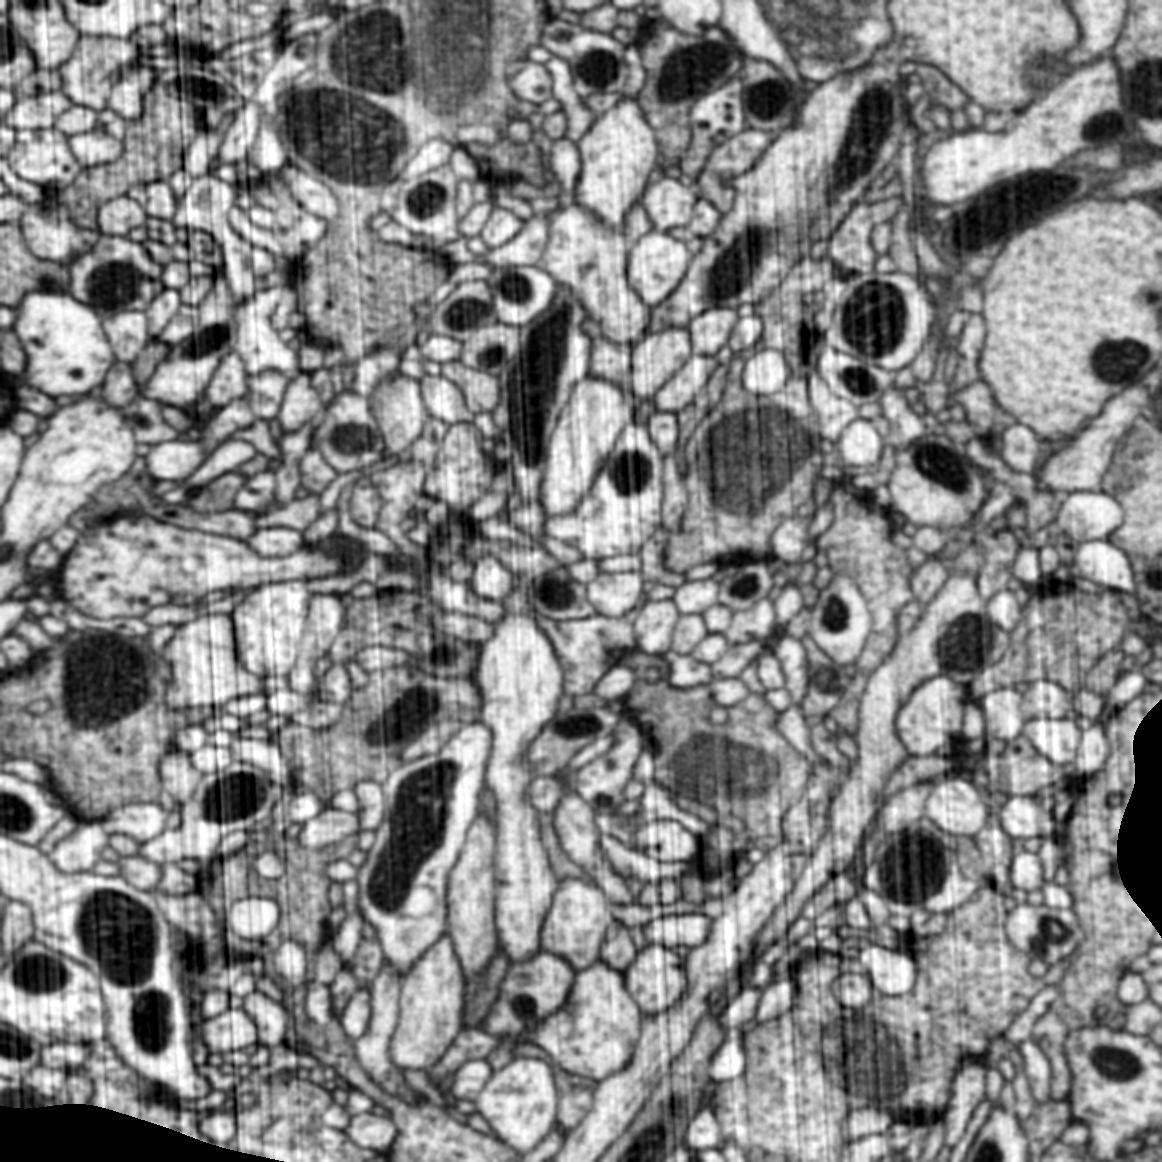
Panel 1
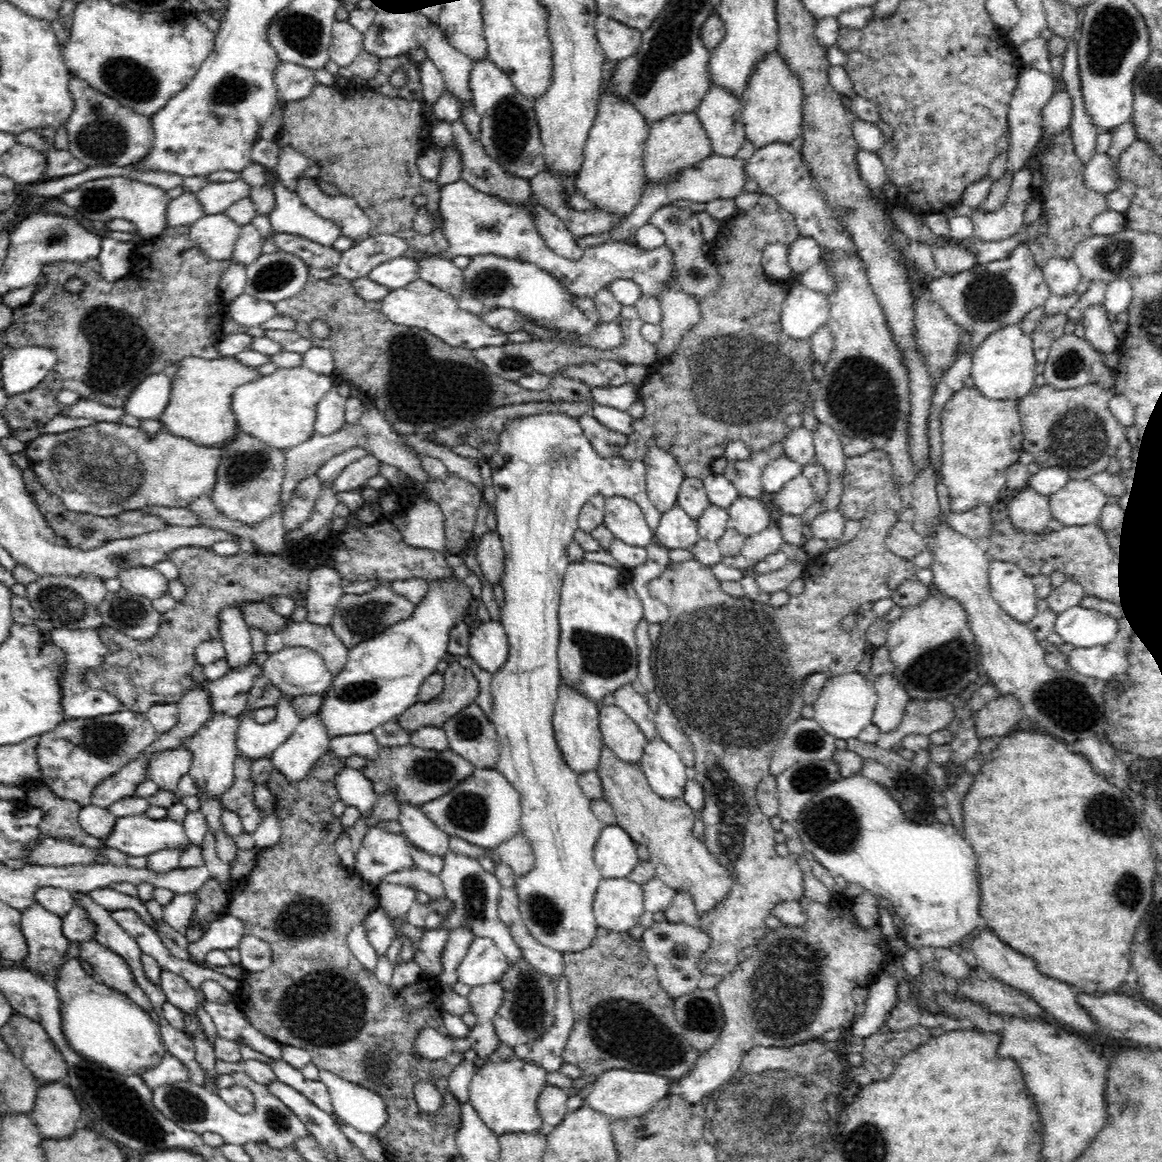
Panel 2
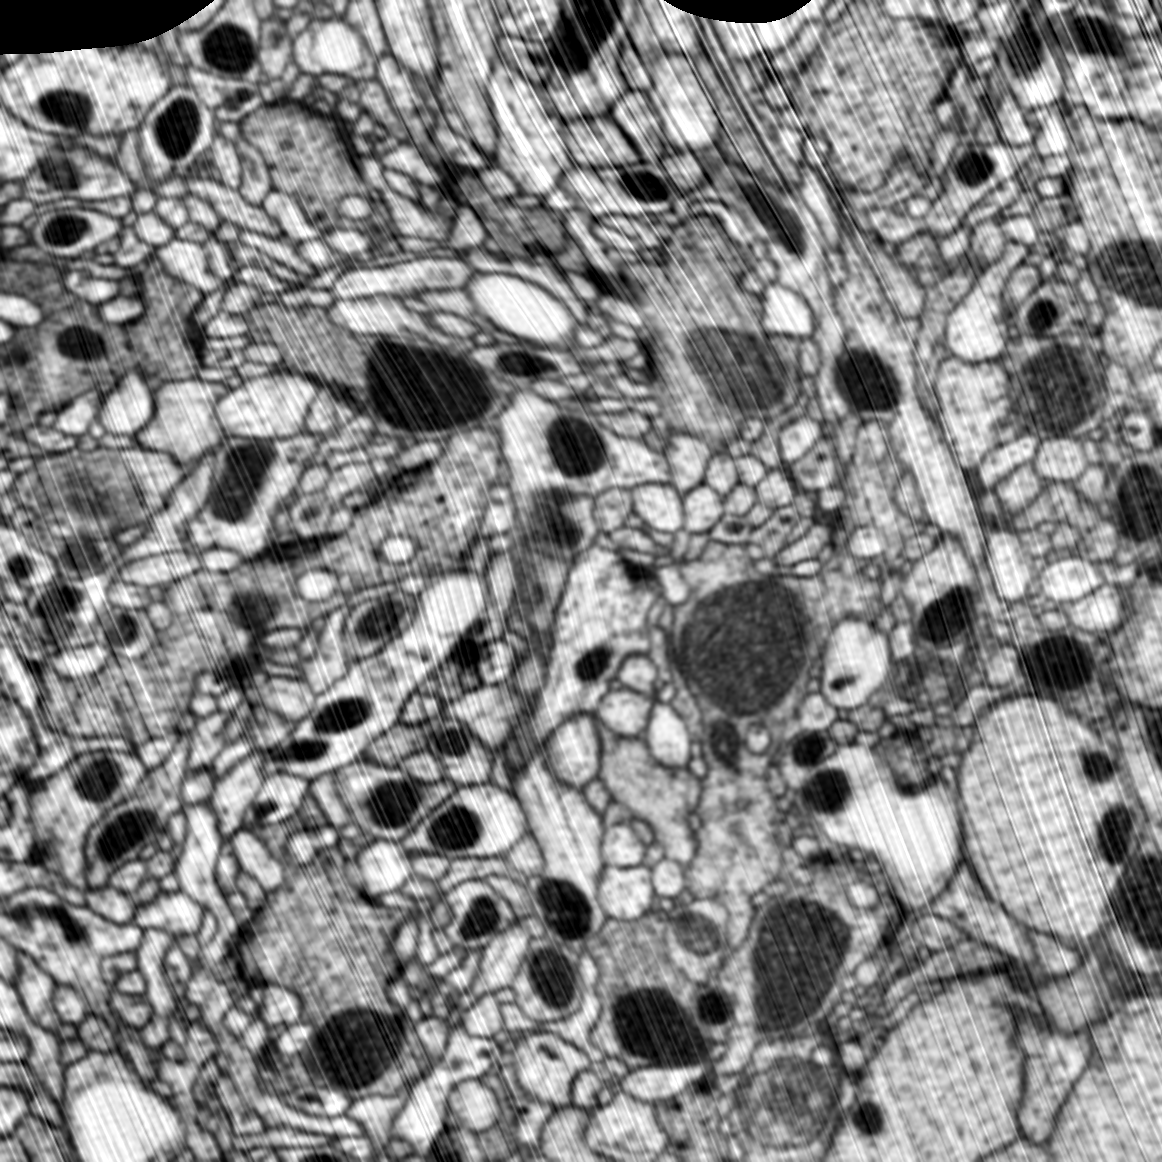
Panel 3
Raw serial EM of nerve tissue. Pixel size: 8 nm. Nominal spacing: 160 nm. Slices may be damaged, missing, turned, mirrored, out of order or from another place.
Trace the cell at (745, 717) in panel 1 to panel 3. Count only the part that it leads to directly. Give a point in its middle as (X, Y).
(710, 341)

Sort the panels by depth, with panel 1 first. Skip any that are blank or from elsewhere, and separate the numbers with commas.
1, 2, 3

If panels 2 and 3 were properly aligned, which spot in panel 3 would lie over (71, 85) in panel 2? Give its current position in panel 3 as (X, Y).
(24, 119)

